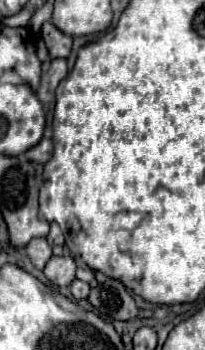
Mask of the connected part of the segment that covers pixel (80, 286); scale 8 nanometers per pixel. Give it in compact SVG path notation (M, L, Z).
M75 279L75 281L71 283L71 293L73 293L73 297L75 297L77 301L87 299L87 297L89 297L89 283Z

